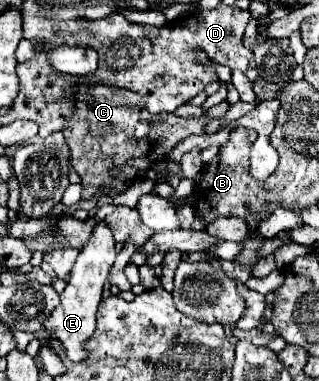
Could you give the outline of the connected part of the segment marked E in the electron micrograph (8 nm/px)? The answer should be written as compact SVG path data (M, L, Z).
M104 224L96 226L90 242L80 250L76 264L72 266L72 278L66 284L64 292L60 294L60 306L44 322L44 330L62 344L62 350L70 362L82 362L90 354L86 350L86 342L92 338L92 334L96 330L96 310L102 300L102 292L104 292L104 284L108 280L110 268L116 260L114 246L116 246L116 242L112 238L110 228Z

